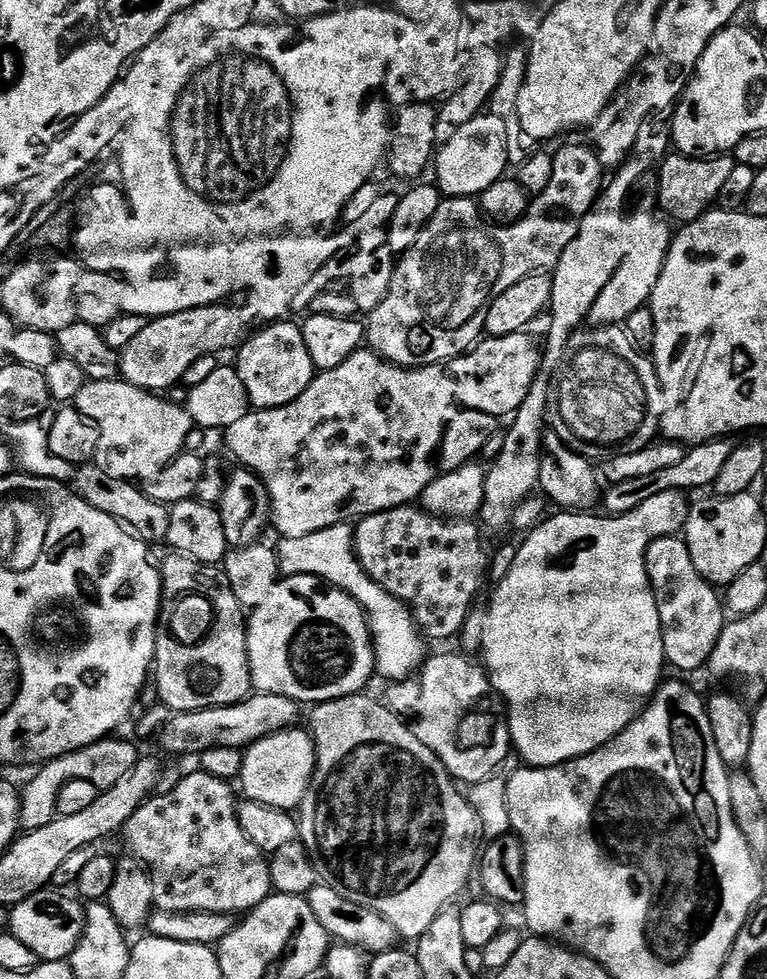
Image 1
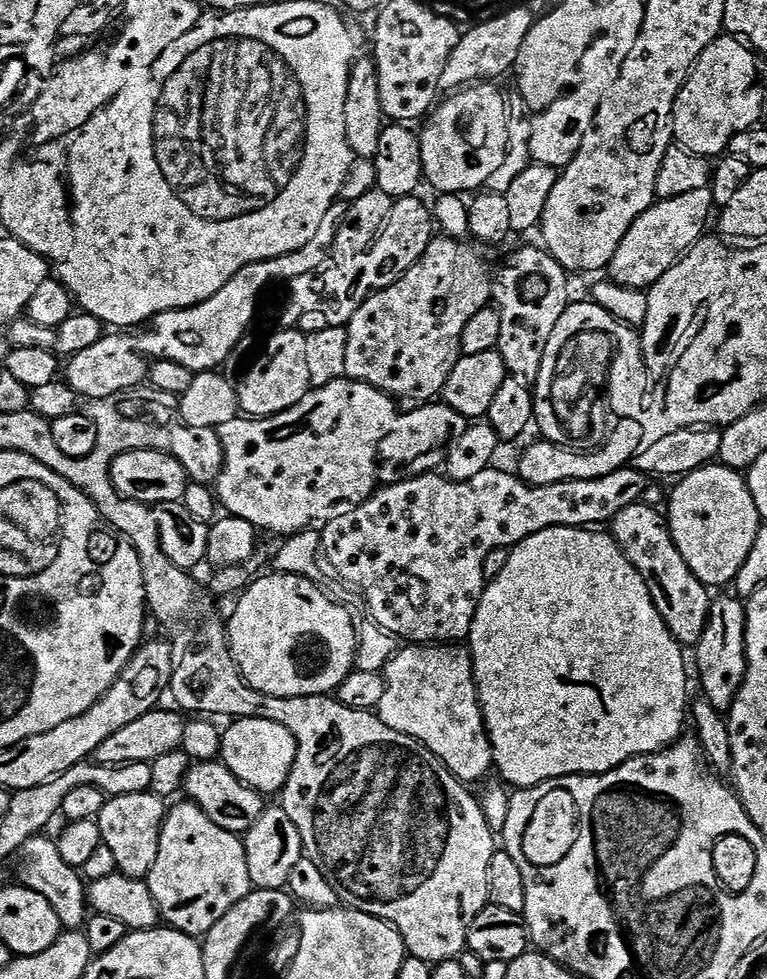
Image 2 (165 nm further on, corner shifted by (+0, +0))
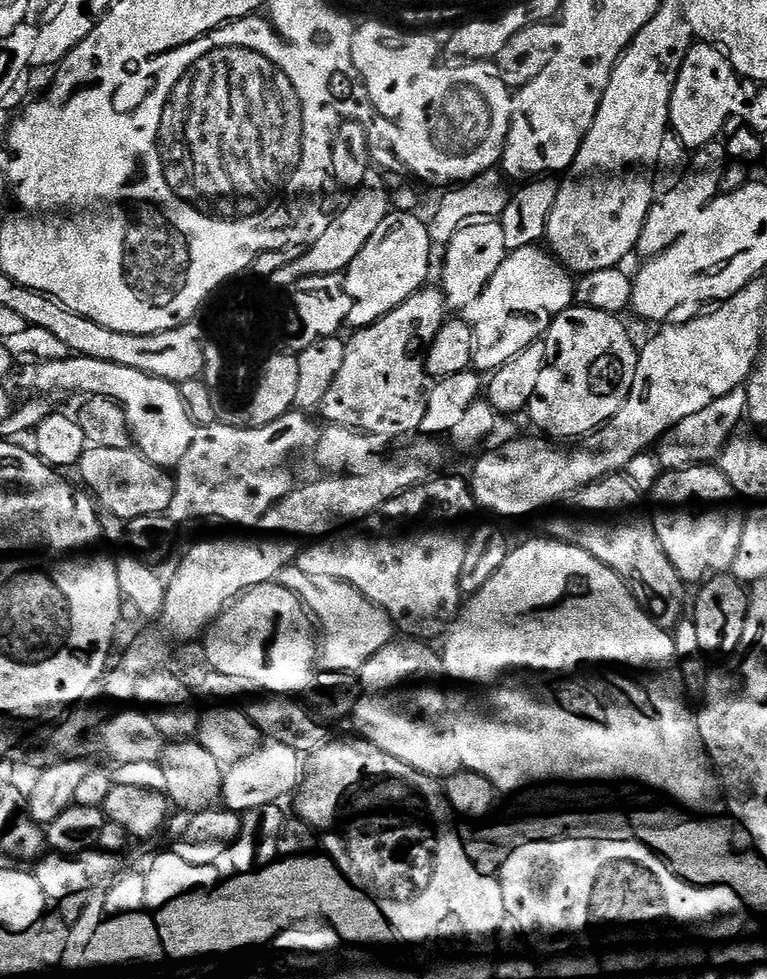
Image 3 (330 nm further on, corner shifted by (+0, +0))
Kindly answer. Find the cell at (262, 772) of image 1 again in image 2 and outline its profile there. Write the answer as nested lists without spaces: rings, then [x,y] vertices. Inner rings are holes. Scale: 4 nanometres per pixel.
[[[236,718],[236,721],[222,732],[220,742],[220,756],[233,774],[244,784],[256,789],[261,794],[269,794],[268,792],[279,793],[284,787],[284,783],[288,780],[288,775],[292,772],[292,767],[296,761],[296,740],[290,734],[290,730],[286,730],[286,726],[282,726],[273,720],[265,720],[263,718],[255,718],[256,720],[240,720],[244,718]]]

